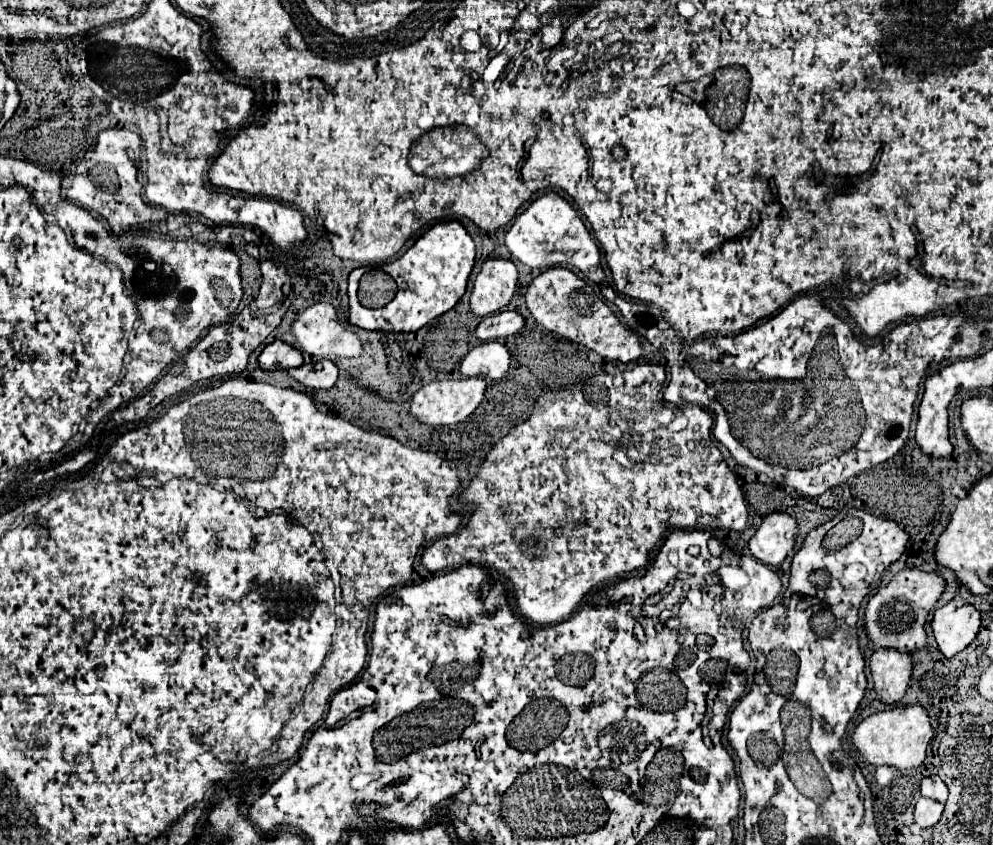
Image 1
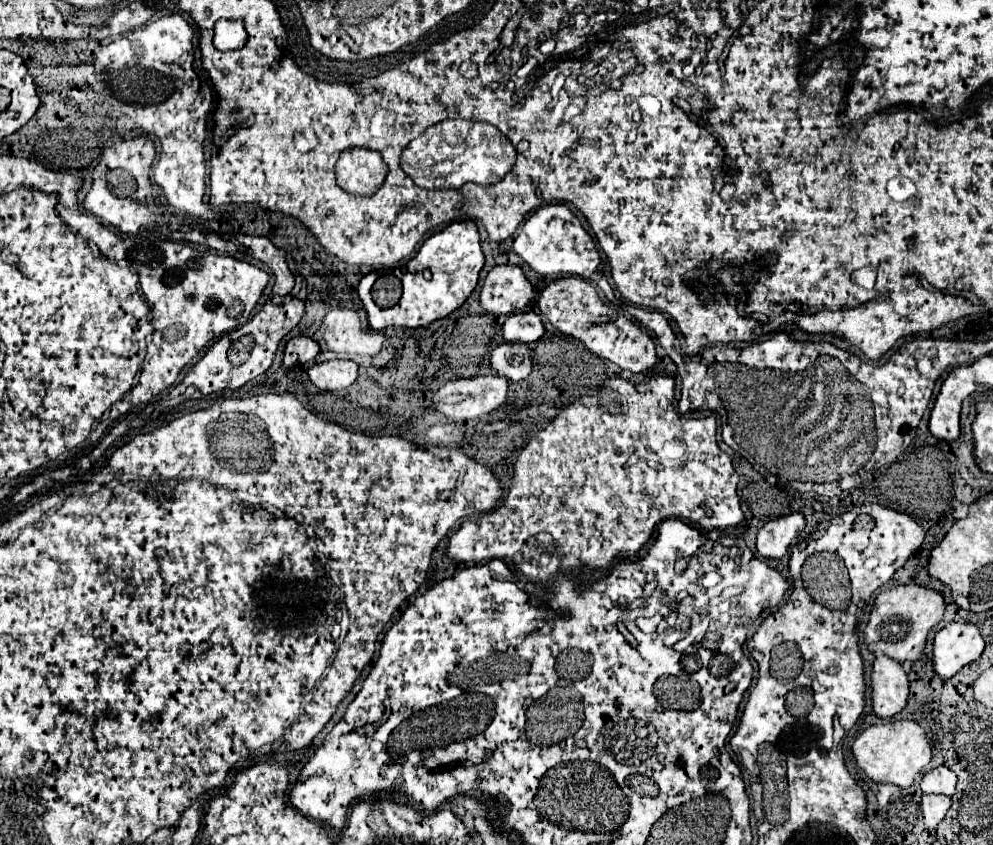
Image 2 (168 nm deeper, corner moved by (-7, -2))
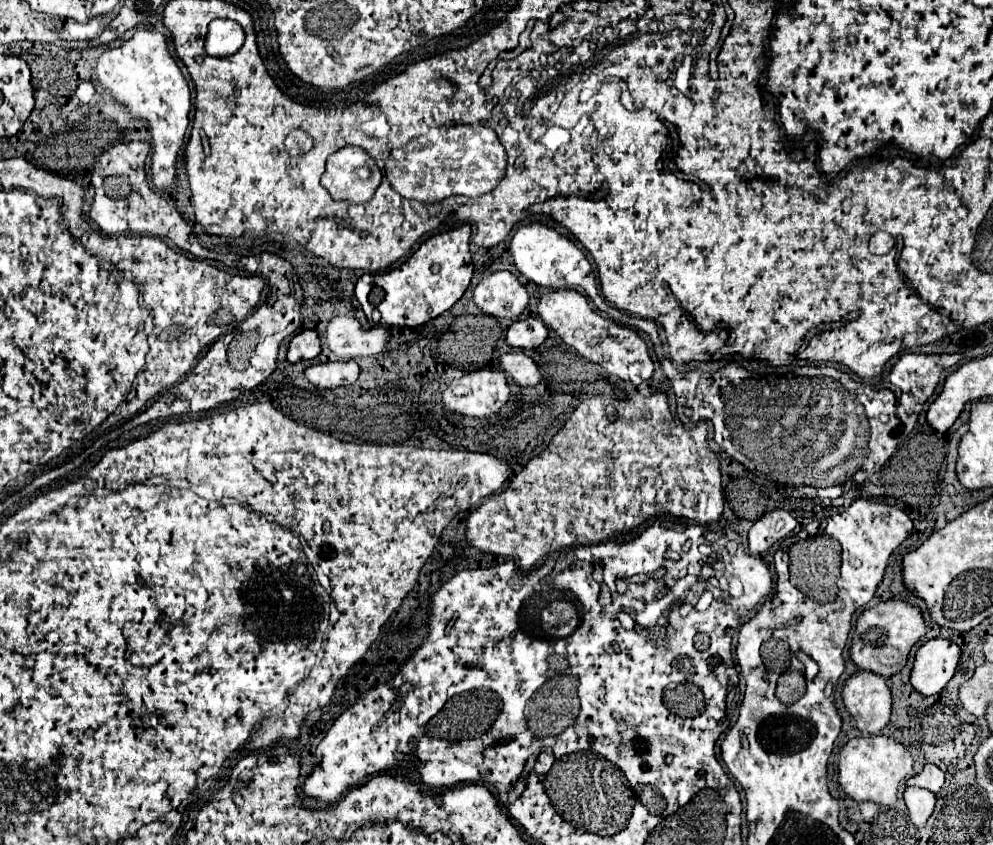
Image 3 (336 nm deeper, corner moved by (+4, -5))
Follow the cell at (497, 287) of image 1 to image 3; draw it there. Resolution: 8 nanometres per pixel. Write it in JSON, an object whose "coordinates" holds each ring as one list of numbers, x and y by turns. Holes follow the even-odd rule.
{"coordinates":[[494,272,478,282,474,302,488,316,516,320,528,304,528,292,512,272]]}

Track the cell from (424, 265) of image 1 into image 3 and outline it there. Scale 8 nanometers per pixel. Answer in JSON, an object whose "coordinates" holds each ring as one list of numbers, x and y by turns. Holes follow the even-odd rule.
{"coordinates":[[462,224,454,230,430,236,426,242,420,244,420,248,400,264,400,268,394,268,384,274,364,274,356,282,356,298,362,304,362,310,366,314,369,324,373,327,376,323,372,320,374,306,368,302,370,288,380,286,386,292,386,298,378,304,380,312,380,324,384,326,406,326,416,328,426,324,428,320,440,316,442,312,450,310,456,300,462,298,464,290,470,284,474,264,470,256,470,226]]}

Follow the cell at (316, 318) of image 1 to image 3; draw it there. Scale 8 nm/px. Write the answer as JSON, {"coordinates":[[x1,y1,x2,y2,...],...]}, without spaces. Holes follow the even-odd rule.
{"coordinates":[[334,316,326,326,326,344,340,360,374,356,384,350,390,332,382,326,362,328,354,316]]}

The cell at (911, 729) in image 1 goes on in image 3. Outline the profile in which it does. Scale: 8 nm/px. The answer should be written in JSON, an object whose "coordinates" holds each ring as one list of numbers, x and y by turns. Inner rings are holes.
{"coordinates":[[868,734,868,736,852,738,842,748,838,756,838,782,844,788,844,792,858,802,872,800,882,806,894,806,898,786,904,778,910,776,912,766,914,766,914,760,910,752,892,736]]}

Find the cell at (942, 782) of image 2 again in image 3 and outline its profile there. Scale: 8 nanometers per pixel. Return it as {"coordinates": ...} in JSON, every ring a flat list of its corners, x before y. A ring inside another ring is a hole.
{"coordinates":[[926,764,924,770,920,774,916,774,916,776,912,776,912,778,908,778,906,784,908,786,926,788,926,790,936,794,942,788,942,784,944,784,944,772,938,766,934,766,934,764]]}

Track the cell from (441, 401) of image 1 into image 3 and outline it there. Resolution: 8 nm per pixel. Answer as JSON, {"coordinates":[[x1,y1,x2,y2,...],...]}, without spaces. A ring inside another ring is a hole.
{"coordinates":[[476,370,456,378,442,392,442,404,462,416,486,418,510,398,506,376,496,370]]}

